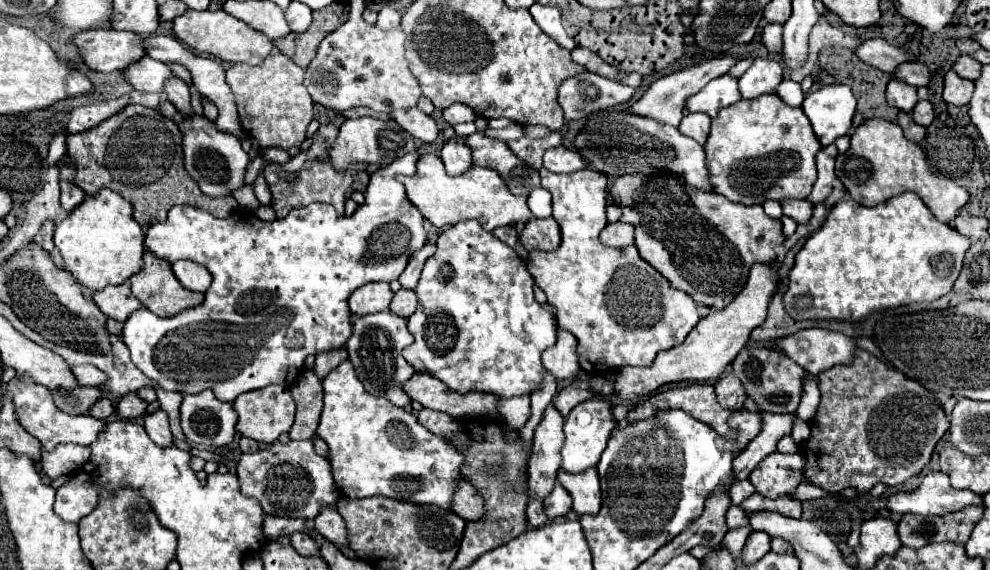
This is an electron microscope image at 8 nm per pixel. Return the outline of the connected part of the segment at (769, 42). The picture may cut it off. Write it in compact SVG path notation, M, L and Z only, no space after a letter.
M767 24L767 26L763 26L761 40L763 40L763 44L765 44L765 48L769 52L781 52L781 46L783 46L781 26L779 24Z

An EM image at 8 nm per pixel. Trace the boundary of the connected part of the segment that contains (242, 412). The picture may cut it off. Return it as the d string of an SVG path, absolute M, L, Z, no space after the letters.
M267 386L261 390L251 390L245 392L243 396L239 396L235 402L235 412L239 414L239 422L237 422L237 430L241 436L247 436L251 440L257 442L267 442L273 444L275 440L279 440L281 434L289 432L295 420L295 400L289 392L289 388L275 388L275 386Z

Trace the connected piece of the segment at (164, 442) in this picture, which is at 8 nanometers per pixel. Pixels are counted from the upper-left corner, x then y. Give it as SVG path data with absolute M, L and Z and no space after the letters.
M157 410L149 416L145 416L145 430L149 434L149 438L161 446L161 448L167 448L167 446L173 446L173 434L171 434L171 426L169 426L169 418L163 410Z

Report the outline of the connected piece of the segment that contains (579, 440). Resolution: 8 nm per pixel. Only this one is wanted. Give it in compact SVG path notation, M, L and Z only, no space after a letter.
M587 400L577 404L569 416L565 418L565 444L561 448L561 470L565 472L583 472L587 468L597 466L599 456L603 454L603 448L607 448L607 440L611 436L611 430L617 426L617 420L613 418L611 406L603 400Z

